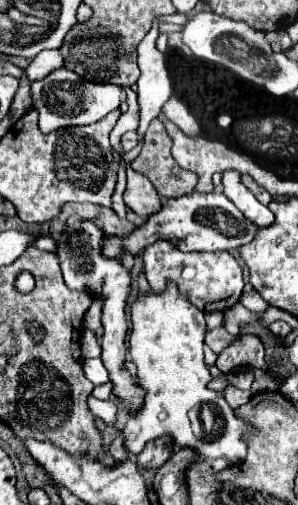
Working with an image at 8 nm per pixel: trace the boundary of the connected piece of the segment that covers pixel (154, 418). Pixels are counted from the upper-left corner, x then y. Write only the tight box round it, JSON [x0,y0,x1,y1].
[124,282,252,464]

